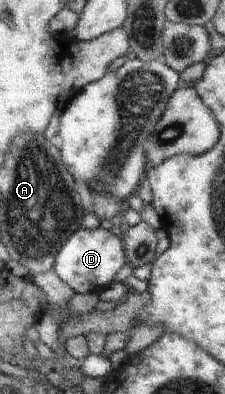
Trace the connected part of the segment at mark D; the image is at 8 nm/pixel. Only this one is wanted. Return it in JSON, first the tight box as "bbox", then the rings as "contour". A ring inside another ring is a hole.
{"bbox":[52,227,126,293],"contour":[[[100,227],[93,230],[79,228],[59,249],[52,268],[73,293],[94,293],[102,287],[110,287],[110,283],[114,281],[114,275],[120,271],[120,267],[126,261],[124,250],[125,247],[122,247],[120,239],[114,237],[110,230]]]}

